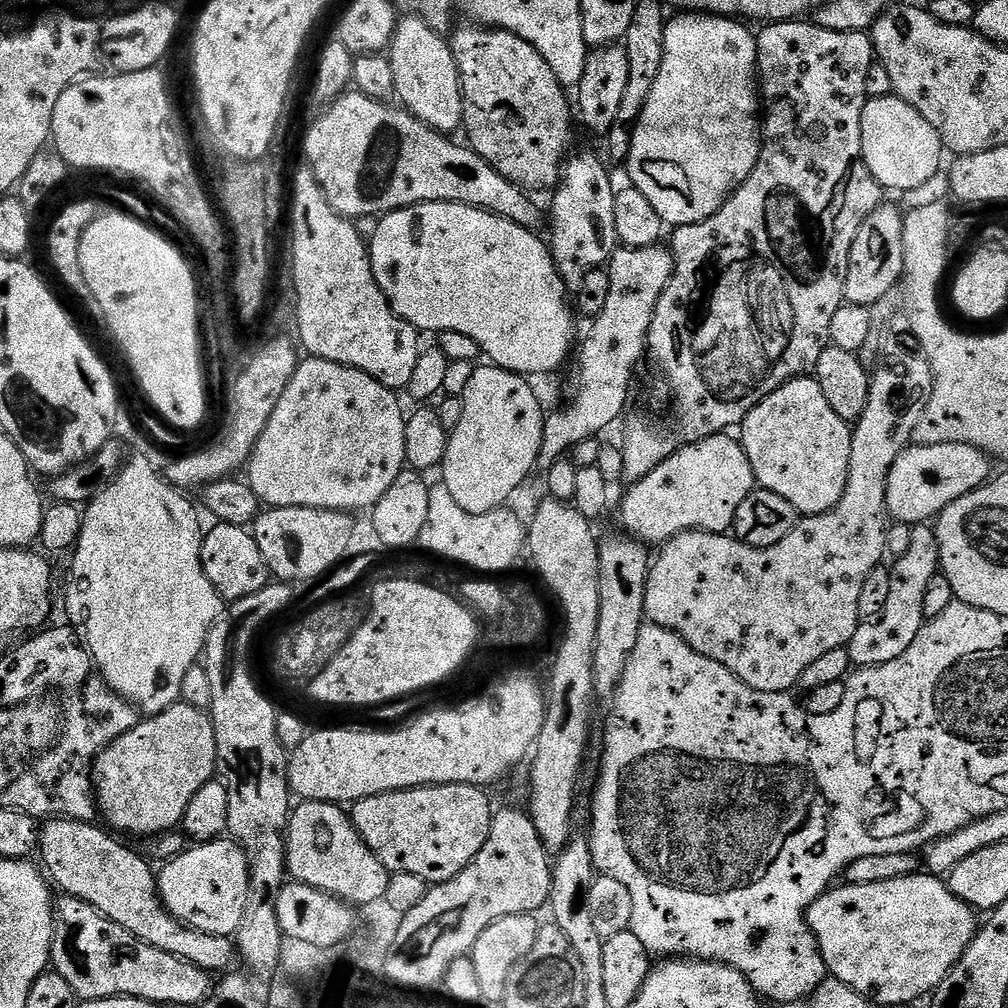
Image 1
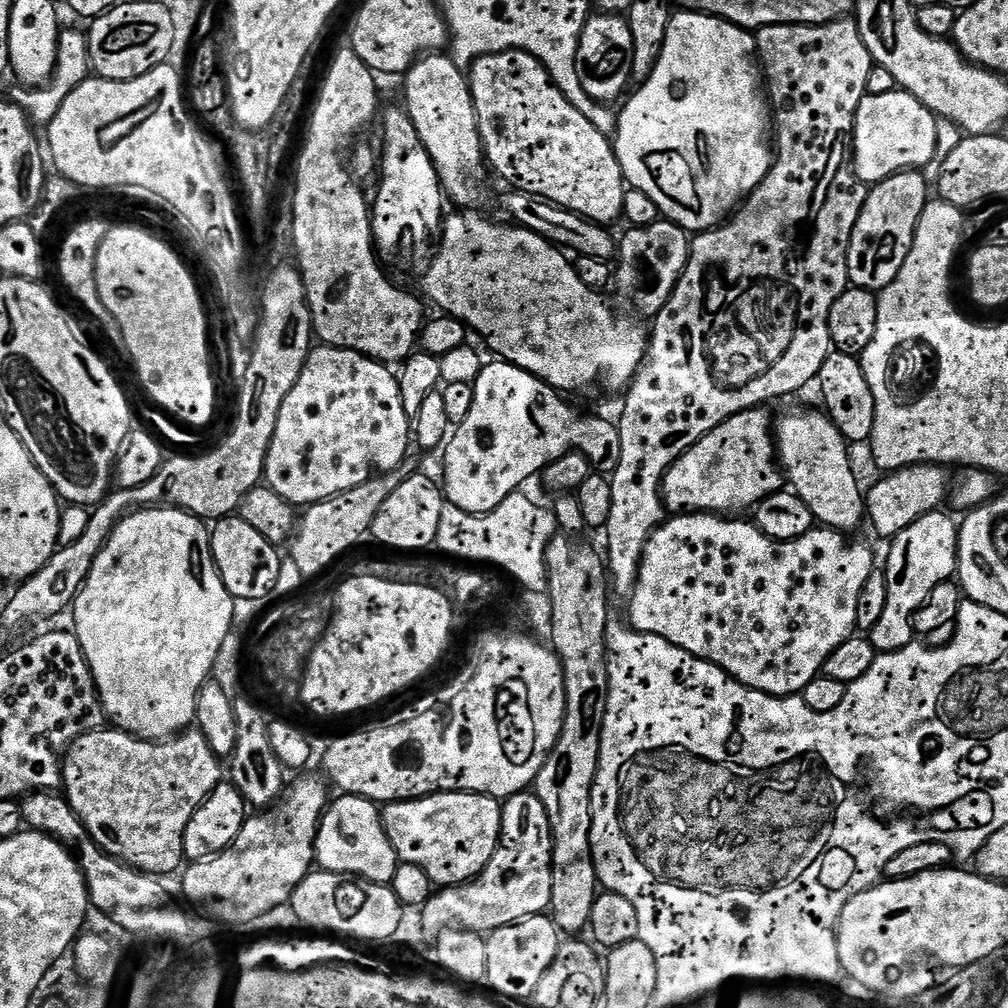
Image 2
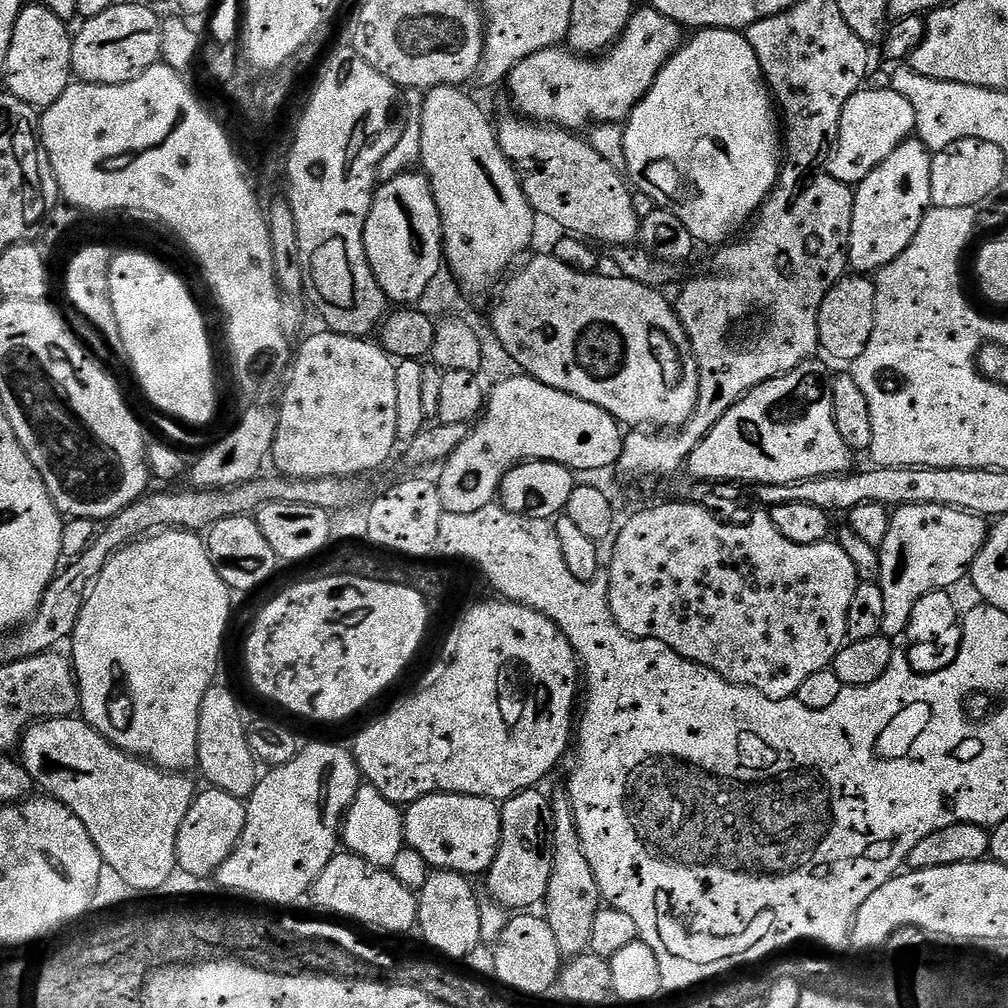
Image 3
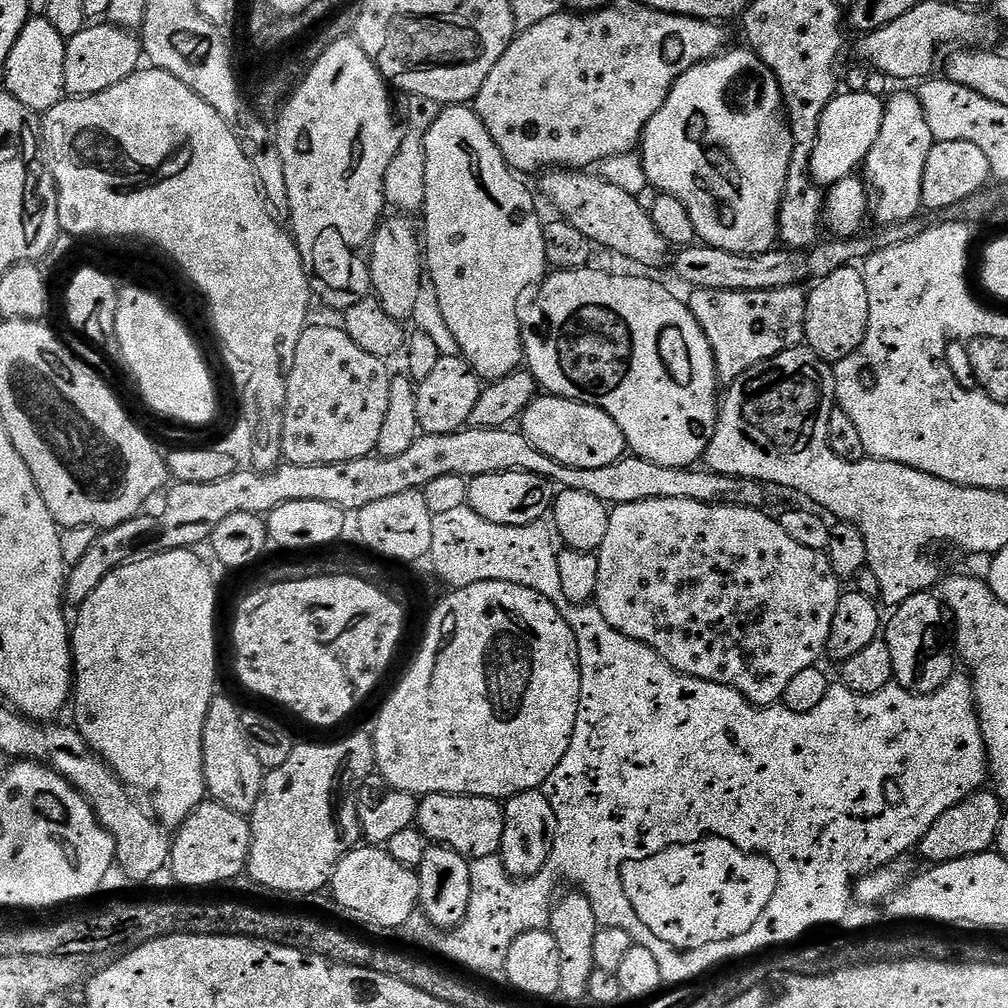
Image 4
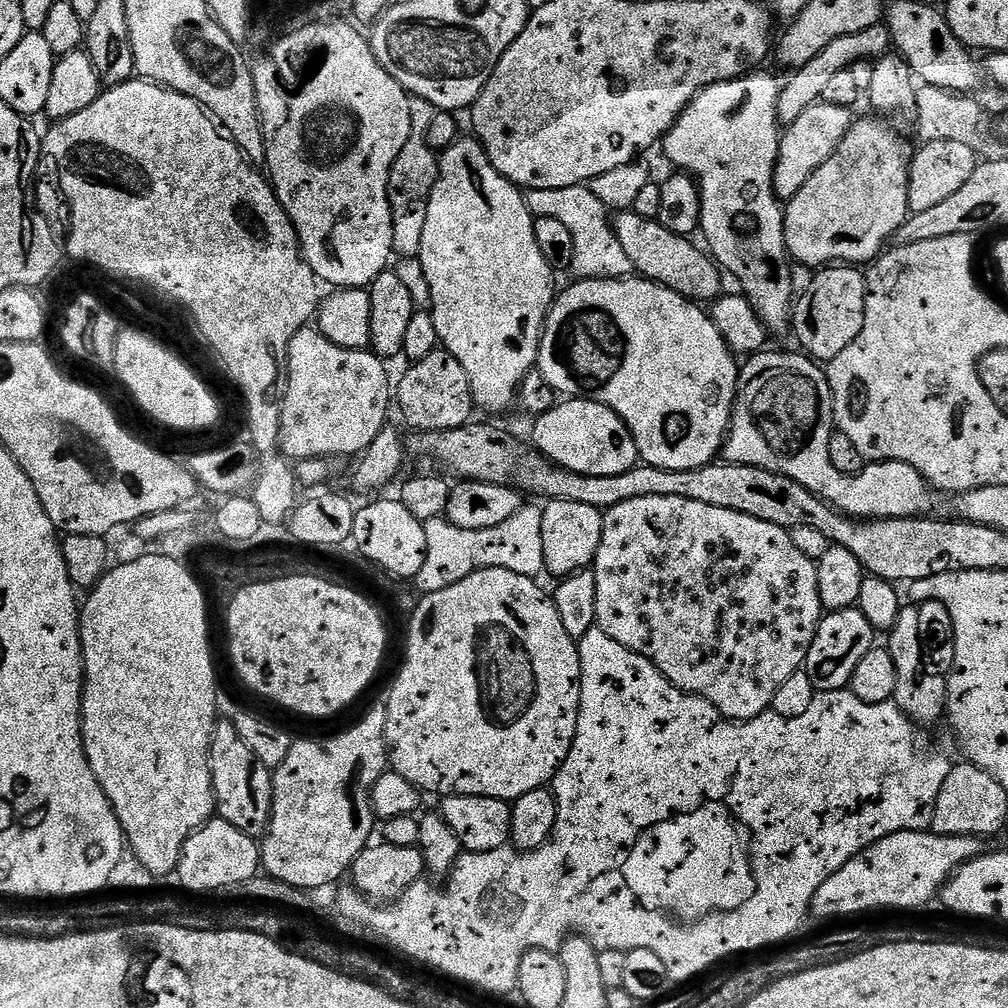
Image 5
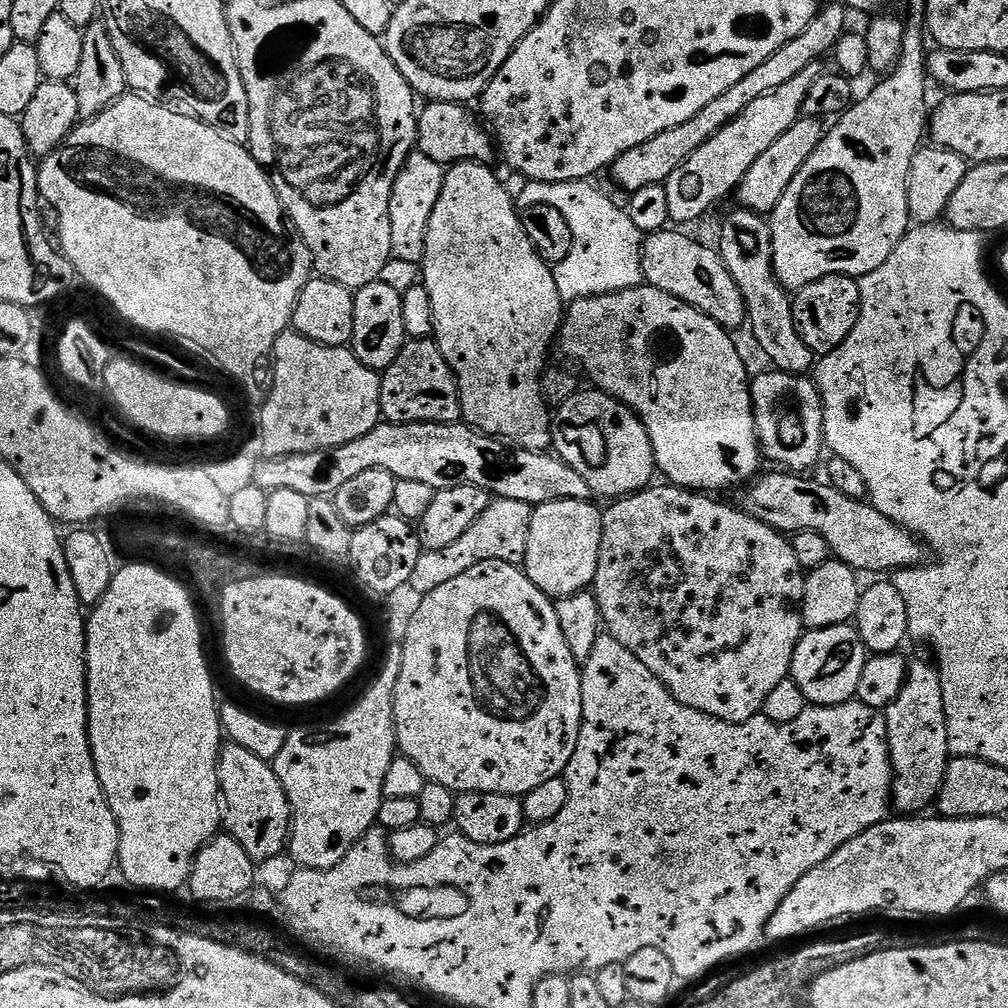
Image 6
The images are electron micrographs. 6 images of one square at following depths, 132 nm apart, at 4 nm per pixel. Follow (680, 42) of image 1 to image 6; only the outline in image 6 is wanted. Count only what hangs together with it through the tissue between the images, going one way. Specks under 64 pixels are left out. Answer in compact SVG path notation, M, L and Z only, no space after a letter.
M739 211L732 212L725 218L718 251L742 294L745 306L748 307L747 323L752 324L755 337L770 354L773 369L795 376L811 373L814 368L814 353L800 336L792 309L793 297L780 284L775 274L769 221L759 212Z

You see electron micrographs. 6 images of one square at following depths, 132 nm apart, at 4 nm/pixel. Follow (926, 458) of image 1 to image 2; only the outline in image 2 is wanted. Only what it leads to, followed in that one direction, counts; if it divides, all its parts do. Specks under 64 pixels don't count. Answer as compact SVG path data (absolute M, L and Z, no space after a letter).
M913 464L910 468L899 468L897 472L889 472L887 474L881 475L879 478L880 481L877 482L876 485L873 486L872 489L867 489L866 492L866 520L870 525L872 523L872 528L877 532L880 536L888 536L887 538L894 538L898 534L902 534L902 530L906 530L906 526L910 526L914 522L918 522L918 518L922 518L926 514L930 514L931 512L937 511L941 507L940 503L945 503L948 500L948 486L950 483L950 476L941 465L939 464Z

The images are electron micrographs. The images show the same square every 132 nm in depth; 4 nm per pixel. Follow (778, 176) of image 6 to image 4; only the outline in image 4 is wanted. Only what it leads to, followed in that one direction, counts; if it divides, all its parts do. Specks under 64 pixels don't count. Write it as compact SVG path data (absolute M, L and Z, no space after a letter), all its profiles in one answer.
M844 90L832 97L819 116L816 141L812 144L812 153L808 156L806 167L813 184L831 186L851 177L870 154L870 148L877 141L878 132L882 127L884 100L867 92Z

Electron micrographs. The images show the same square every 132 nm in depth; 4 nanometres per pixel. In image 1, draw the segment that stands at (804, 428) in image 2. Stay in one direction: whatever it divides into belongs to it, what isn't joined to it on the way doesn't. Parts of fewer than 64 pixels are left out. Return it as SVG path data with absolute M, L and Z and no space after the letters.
M815 378L787 380L774 394L762 398L744 419L738 439L750 458L757 485L786 498L801 517L838 506L851 470L852 428L834 412Z

